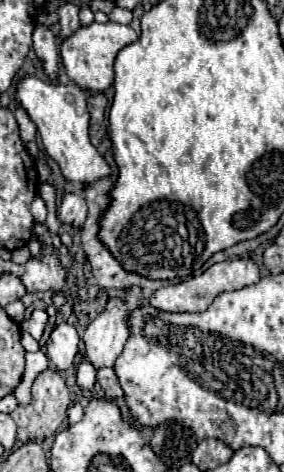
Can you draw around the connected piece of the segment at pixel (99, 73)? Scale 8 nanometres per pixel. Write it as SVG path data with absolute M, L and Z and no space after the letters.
M93 21L87 27L81 25L77 31L73 31L69 37L61 41L61 61L63 61L67 77L89 93L105 91L113 83L113 61L117 53L125 45L135 43L137 39L139 35L129 25L121 25L113 21L107 21L107 23Z

